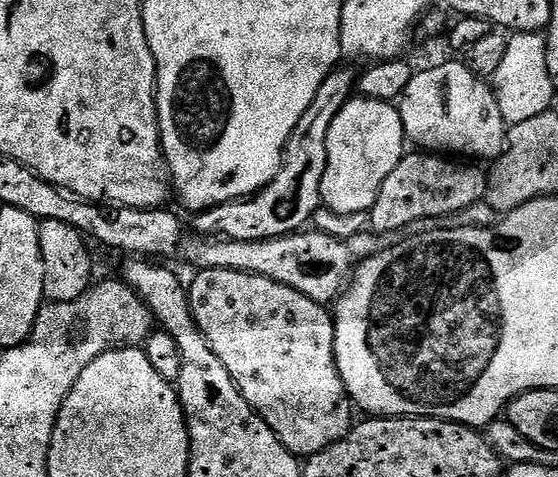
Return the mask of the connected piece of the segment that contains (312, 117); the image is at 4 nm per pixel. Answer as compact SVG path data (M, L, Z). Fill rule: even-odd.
M337 68L322 80L318 96L310 100L310 108L302 112L302 120L294 124L292 138L284 149L284 159L274 176L251 198L239 198L237 202L218 204L195 215L195 233L223 238L230 242L257 242L267 238L281 238L303 231L321 209L320 189L328 159L328 133L334 116L353 97L358 86L357 71Z

